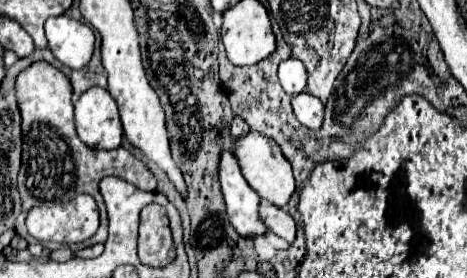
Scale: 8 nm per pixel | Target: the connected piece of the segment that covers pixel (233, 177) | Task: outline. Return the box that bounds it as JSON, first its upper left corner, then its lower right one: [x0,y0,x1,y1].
[219,151,267,239]

